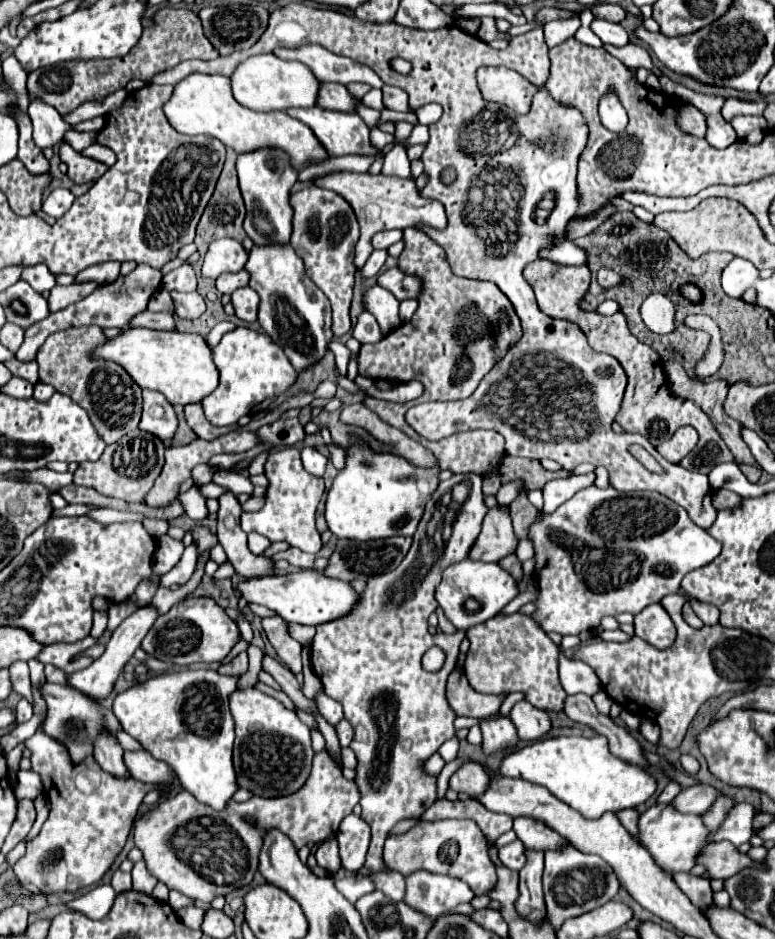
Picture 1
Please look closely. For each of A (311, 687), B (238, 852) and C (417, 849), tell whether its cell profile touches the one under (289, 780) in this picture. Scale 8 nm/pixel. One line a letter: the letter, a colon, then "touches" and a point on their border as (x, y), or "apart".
A: apart
B: touches (291, 793)
C: apart

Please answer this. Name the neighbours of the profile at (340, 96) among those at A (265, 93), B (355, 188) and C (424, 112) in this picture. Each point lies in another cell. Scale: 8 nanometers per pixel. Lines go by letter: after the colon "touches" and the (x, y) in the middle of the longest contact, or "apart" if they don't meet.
A: touches (317, 93)
B: apart
C: apart

